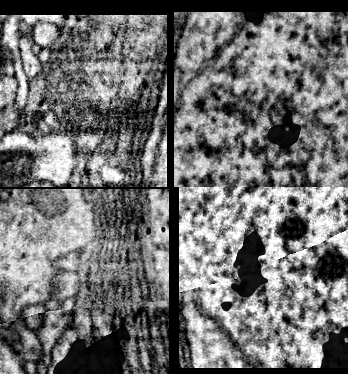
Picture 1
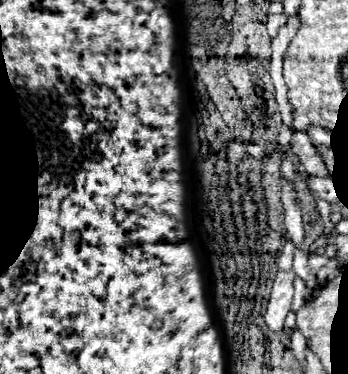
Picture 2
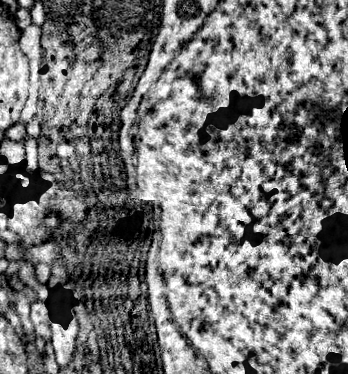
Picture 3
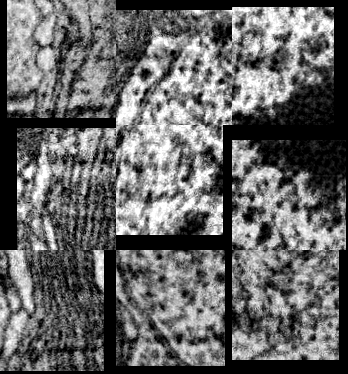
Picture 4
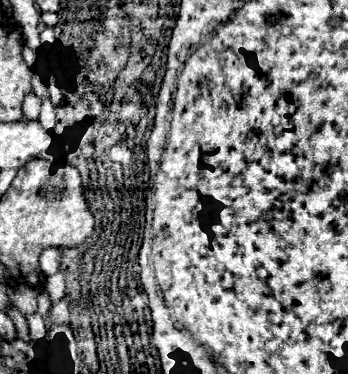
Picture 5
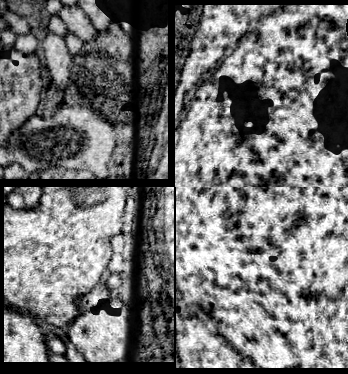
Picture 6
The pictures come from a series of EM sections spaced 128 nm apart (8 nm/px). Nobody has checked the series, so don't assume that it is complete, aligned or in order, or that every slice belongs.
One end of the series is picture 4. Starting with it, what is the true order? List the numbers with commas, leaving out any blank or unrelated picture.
4, 2, 3, 5, 1, 6

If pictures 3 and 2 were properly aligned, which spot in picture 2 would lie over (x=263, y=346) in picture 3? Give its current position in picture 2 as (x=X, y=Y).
(x=110, y=344)

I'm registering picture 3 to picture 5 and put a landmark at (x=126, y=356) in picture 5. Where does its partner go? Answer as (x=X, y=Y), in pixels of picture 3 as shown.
(x=142, y=359)

